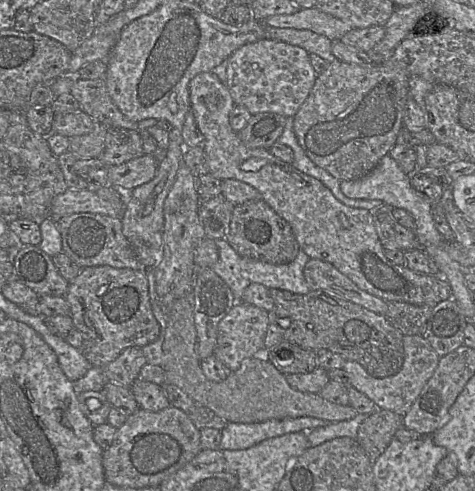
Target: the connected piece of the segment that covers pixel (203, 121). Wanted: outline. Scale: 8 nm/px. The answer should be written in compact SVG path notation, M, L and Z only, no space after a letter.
M211 71L197 74L189 83L189 99L197 126L204 135L209 173L221 181L235 179L255 188L261 199L290 225L300 249L310 259L332 264L361 290L386 302L437 305L453 300L451 286L442 276L415 272L385 257L372 212L344 205L319 180L273 156L268 149L247 148L230 126L229 116L235 103L216 74Z

